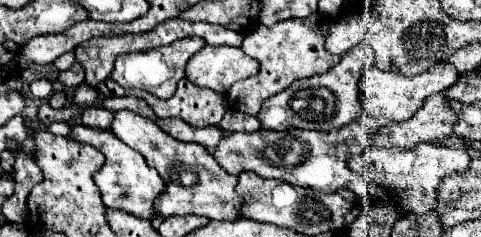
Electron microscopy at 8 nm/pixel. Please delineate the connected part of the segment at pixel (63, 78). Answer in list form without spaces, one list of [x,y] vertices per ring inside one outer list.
[[[74,62],[70,70],[64,70],[64,72],[56,74],[56,80],[60,84],[64,84],[64,86],[76,86],[76,84],[82,82],[82,78],[84,78],[84,70],[82,70],[82,66],[78,62]]]

